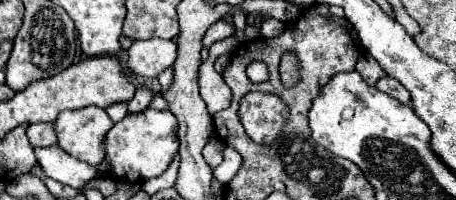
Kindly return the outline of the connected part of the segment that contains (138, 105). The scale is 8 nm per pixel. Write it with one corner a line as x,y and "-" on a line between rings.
140,87
138,91
136,91
136,95
134,95
134,99
128,103
128,109
132,111
132,113
138,113
138,111
144,111
148,105
150,105
150,101
152,101
152,91
150,89
146,89
146,87

